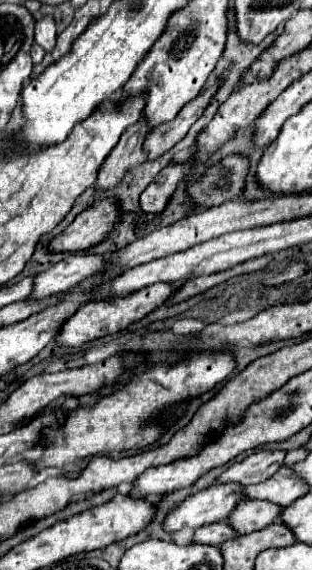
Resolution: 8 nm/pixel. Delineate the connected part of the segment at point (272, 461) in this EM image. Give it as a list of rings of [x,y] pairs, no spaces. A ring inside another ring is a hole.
[[[261,449],[249,457],[245,457],[241,463],[231,465],[221,477],[219,483],[237,481],[241,485],[253,485],[269,479],[279,471],[279,467],[285,465],[287,451],[267,451]]]

